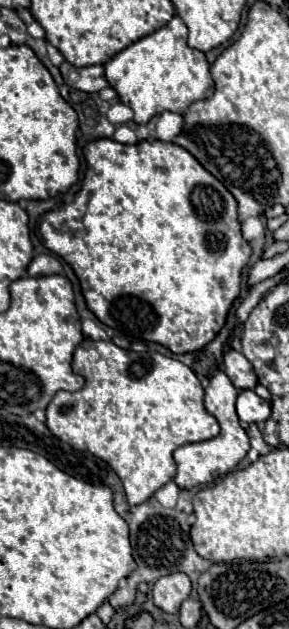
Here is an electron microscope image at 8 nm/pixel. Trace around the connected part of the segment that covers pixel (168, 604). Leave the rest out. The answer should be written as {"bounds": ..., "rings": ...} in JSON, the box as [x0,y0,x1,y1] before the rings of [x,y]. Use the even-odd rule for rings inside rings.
{"bounds":[153,573,191,613],"rings":[[[171,573],[155,581],[153,589],[153,603],[163,609],[165,613],[179,613],[181,603],[191,593],[191,581],[185,573]]]}

